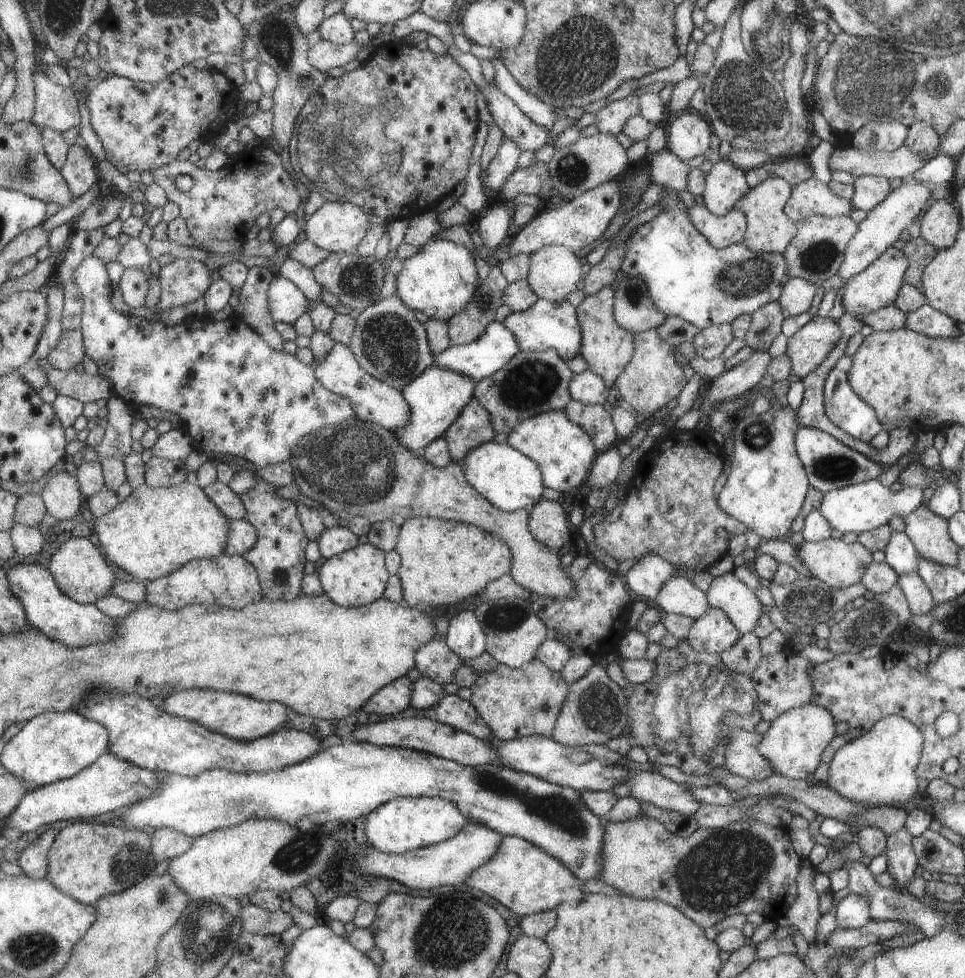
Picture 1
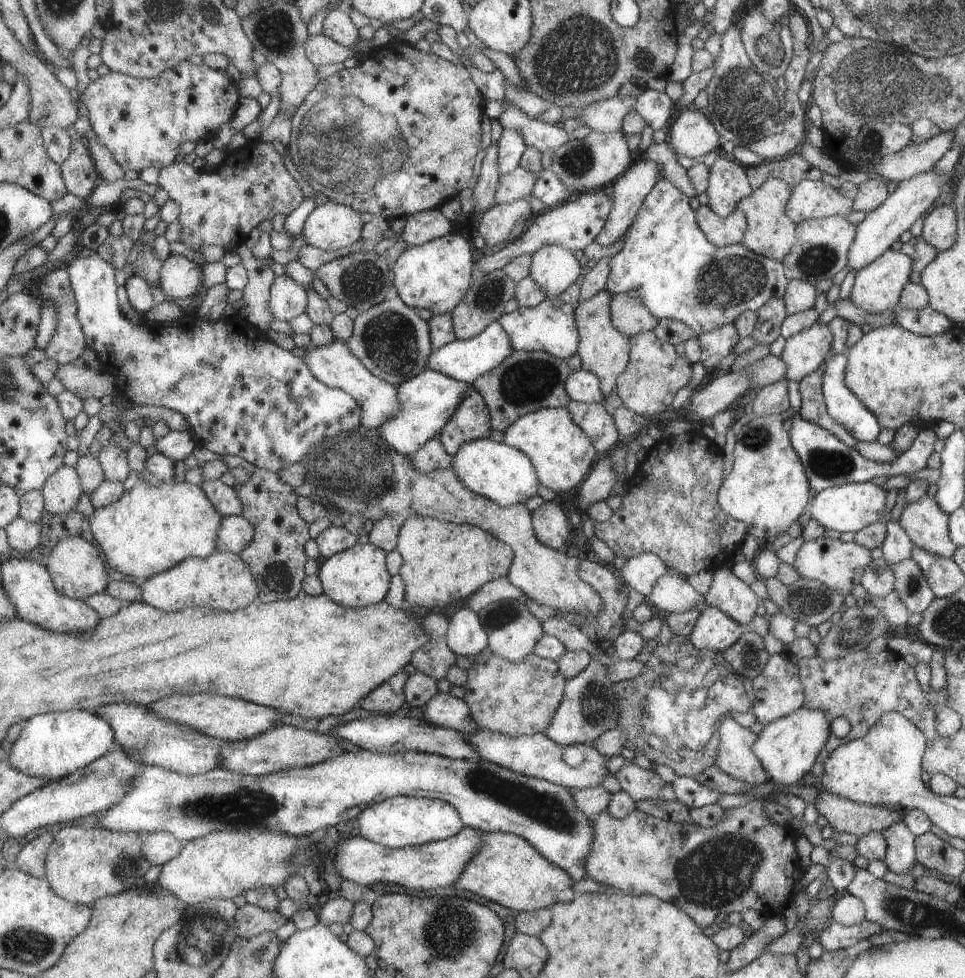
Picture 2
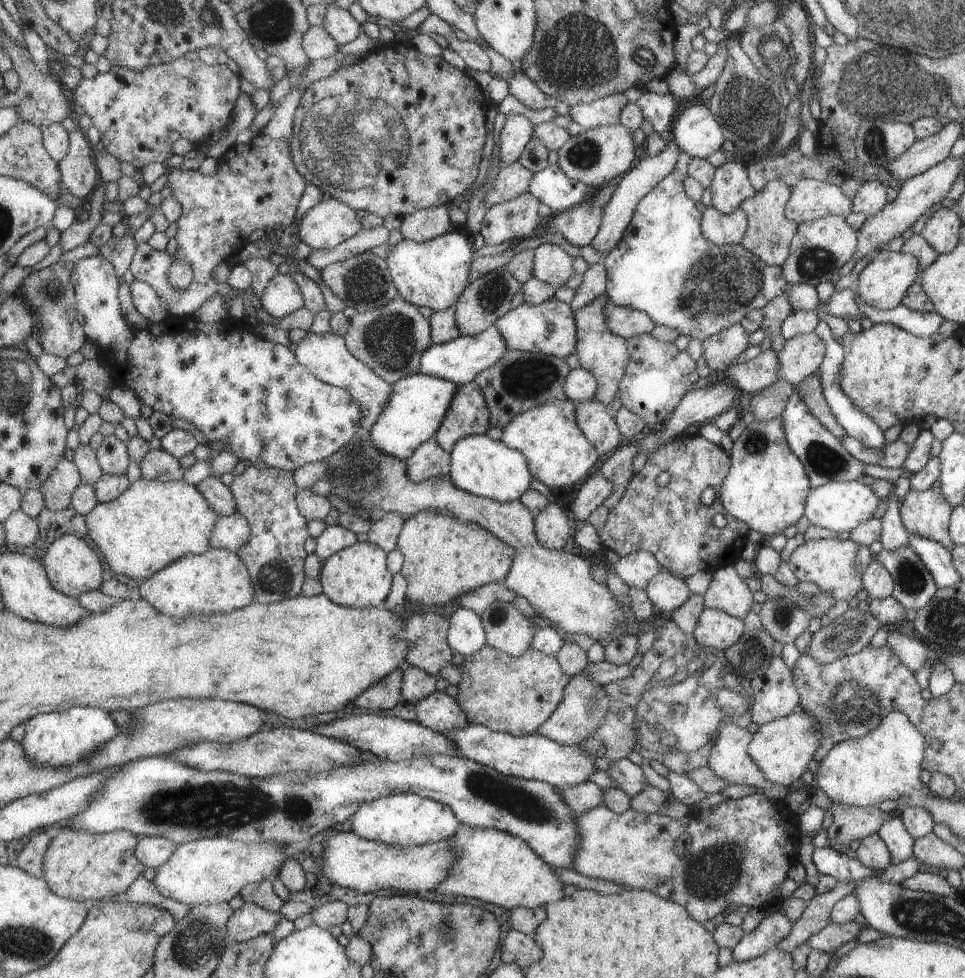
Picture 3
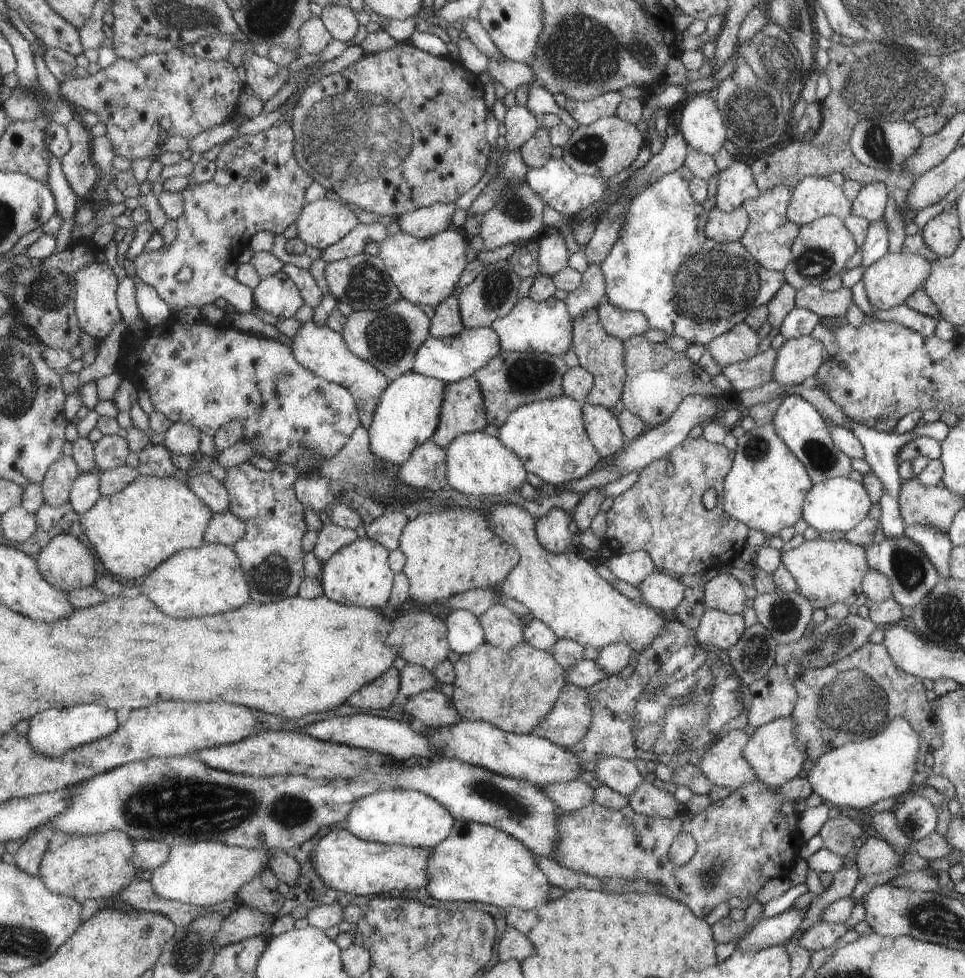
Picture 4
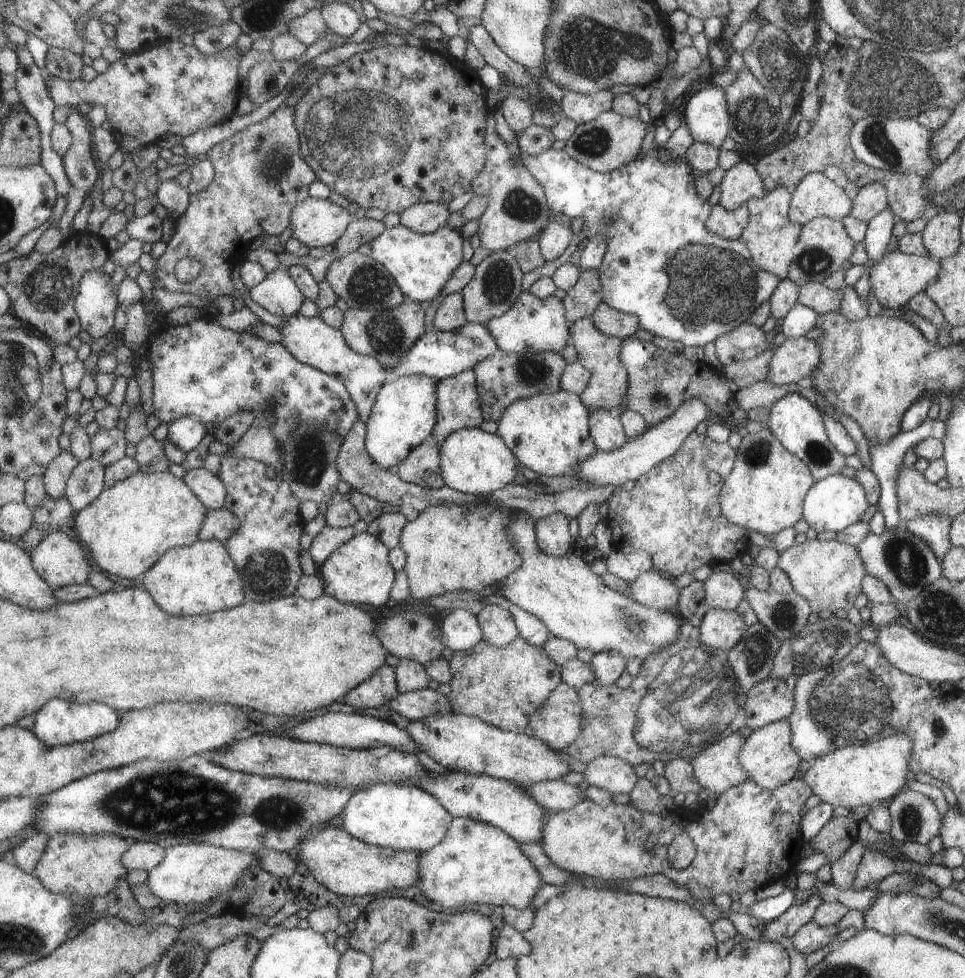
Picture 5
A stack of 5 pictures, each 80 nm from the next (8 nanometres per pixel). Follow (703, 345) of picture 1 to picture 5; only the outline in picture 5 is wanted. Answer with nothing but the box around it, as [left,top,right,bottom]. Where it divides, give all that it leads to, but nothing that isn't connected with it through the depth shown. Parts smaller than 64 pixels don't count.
[713,323,771,367]

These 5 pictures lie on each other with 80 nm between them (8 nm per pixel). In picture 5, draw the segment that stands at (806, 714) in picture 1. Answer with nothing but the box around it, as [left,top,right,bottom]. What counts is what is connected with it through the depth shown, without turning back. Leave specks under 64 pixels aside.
[739,719,800,790]

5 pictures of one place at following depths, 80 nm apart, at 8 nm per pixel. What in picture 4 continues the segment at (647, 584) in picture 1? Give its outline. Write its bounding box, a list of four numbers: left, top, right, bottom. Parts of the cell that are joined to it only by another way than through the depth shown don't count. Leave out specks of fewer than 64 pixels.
[606,549,657,587]

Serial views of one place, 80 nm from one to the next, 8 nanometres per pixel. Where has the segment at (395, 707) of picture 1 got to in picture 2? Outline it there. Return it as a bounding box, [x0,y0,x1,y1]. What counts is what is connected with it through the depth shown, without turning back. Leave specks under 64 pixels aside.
[356,671,407,714]

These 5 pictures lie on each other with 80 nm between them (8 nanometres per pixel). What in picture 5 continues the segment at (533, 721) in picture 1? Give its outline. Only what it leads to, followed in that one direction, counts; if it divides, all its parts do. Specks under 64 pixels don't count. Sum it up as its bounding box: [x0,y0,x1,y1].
[447,636,562,733]

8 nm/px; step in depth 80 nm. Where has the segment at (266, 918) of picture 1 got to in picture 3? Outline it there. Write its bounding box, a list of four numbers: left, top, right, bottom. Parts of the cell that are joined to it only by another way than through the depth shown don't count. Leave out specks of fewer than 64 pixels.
[228,903,282,941]

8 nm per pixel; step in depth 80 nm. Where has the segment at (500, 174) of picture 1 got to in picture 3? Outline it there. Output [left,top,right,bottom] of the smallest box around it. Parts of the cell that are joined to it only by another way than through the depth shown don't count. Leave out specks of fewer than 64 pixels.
[498,113,532,166]

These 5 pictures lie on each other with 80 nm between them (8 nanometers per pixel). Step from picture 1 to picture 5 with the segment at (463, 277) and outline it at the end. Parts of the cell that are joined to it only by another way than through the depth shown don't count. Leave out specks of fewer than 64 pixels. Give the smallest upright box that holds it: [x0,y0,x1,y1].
[370,225,461,305]

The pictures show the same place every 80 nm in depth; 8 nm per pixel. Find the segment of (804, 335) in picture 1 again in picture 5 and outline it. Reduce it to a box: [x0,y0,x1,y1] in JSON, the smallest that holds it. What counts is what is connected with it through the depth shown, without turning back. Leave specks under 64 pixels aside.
[765,337,820,385]

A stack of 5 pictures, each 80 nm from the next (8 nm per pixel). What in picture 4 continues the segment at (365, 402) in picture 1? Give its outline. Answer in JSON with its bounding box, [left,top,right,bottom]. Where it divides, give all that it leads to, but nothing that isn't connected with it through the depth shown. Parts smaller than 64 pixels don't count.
[291,320,389,428]

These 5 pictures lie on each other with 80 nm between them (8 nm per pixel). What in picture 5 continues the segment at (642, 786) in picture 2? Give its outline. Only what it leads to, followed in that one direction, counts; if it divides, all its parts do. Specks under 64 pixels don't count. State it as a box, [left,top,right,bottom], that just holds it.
[583,756,638,794]

